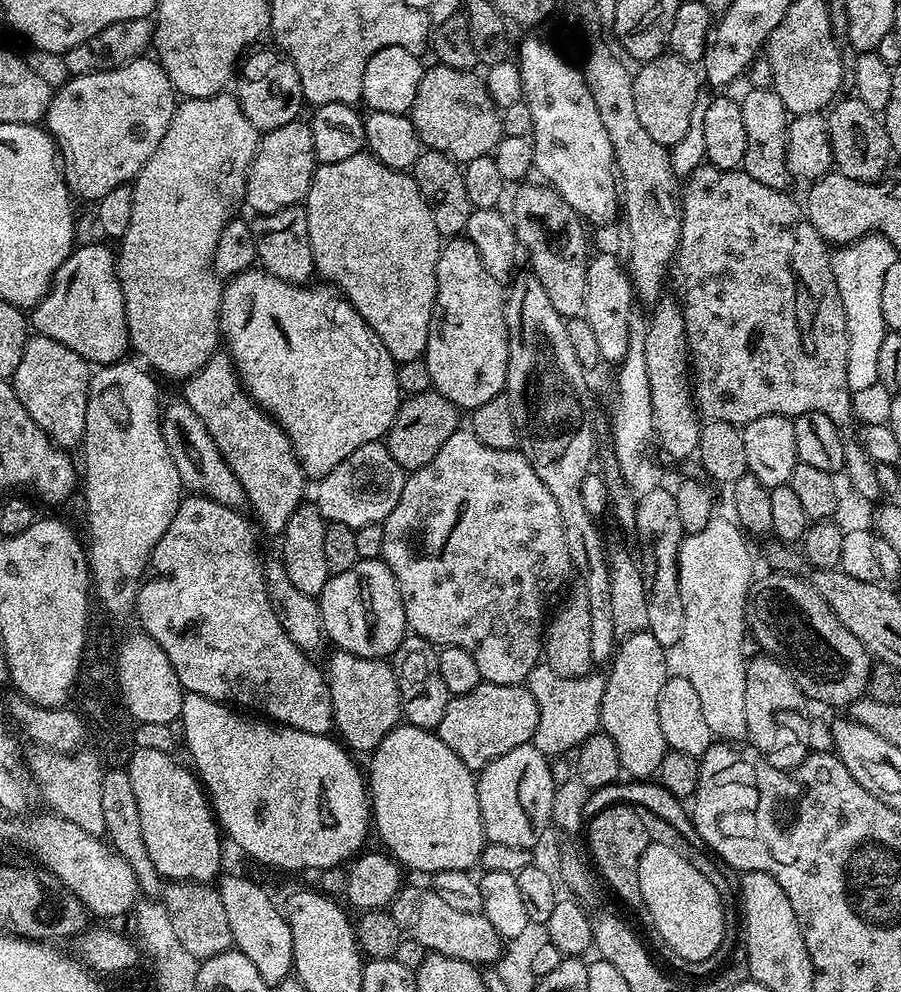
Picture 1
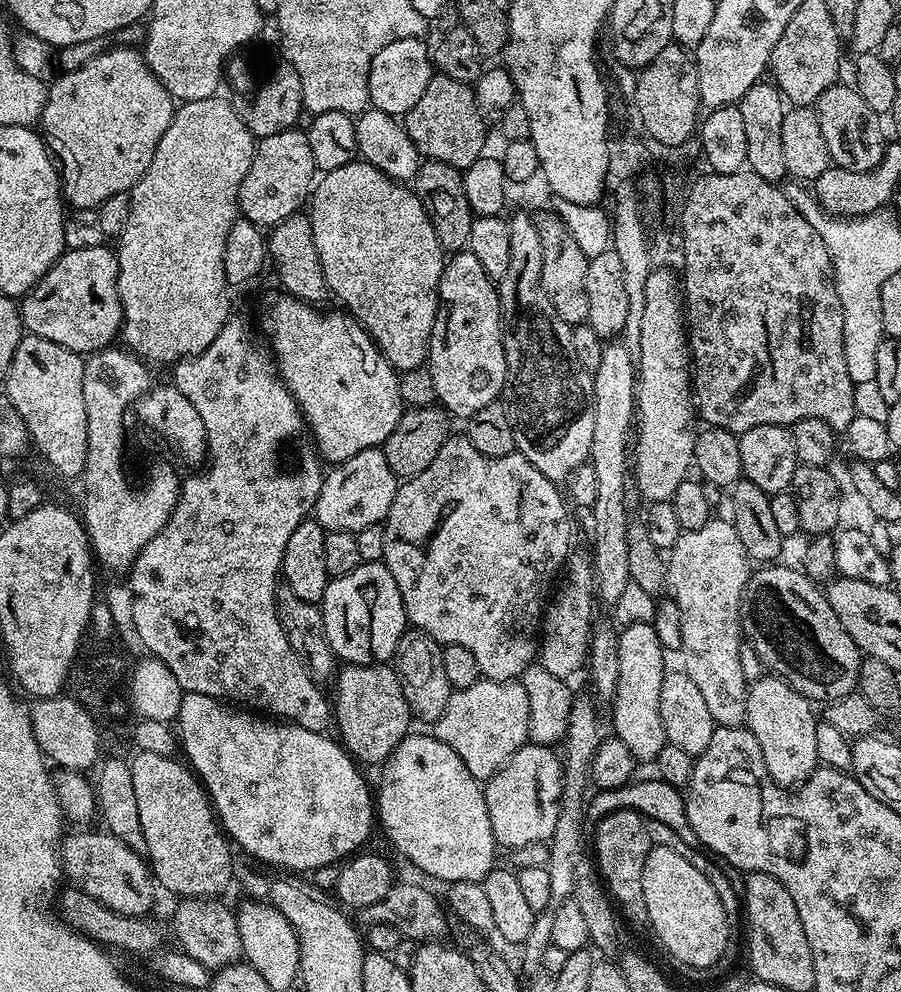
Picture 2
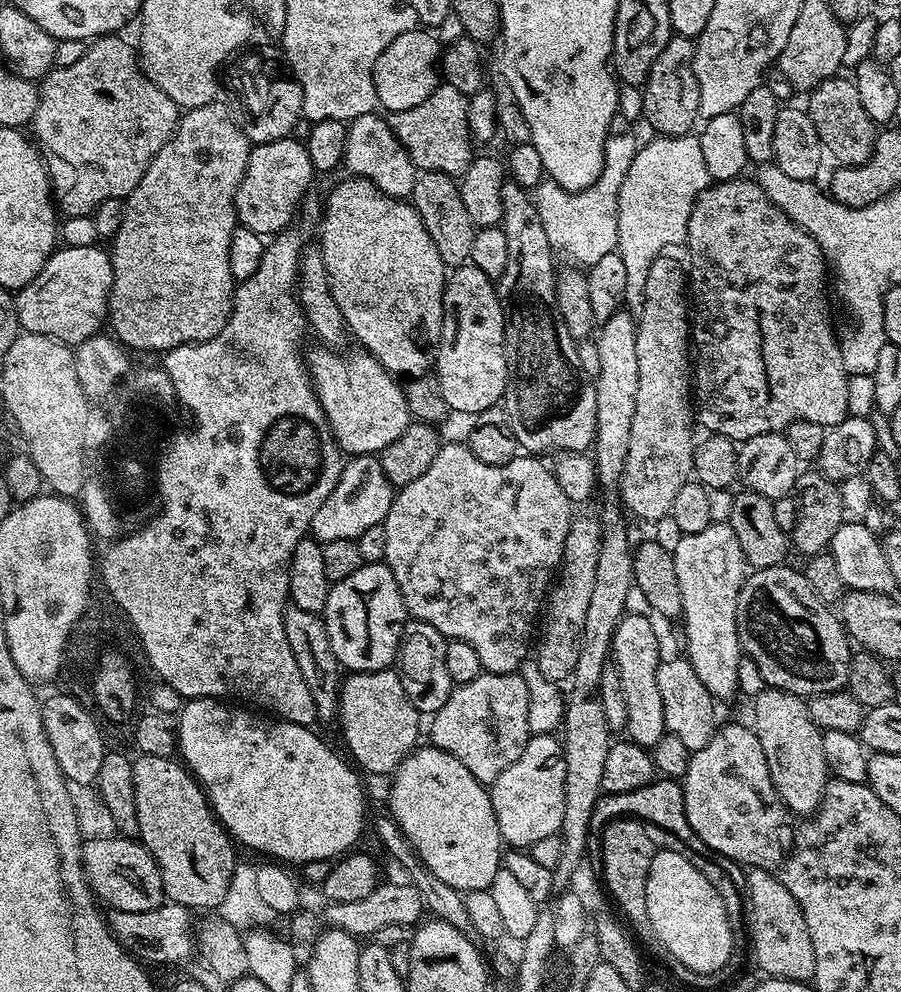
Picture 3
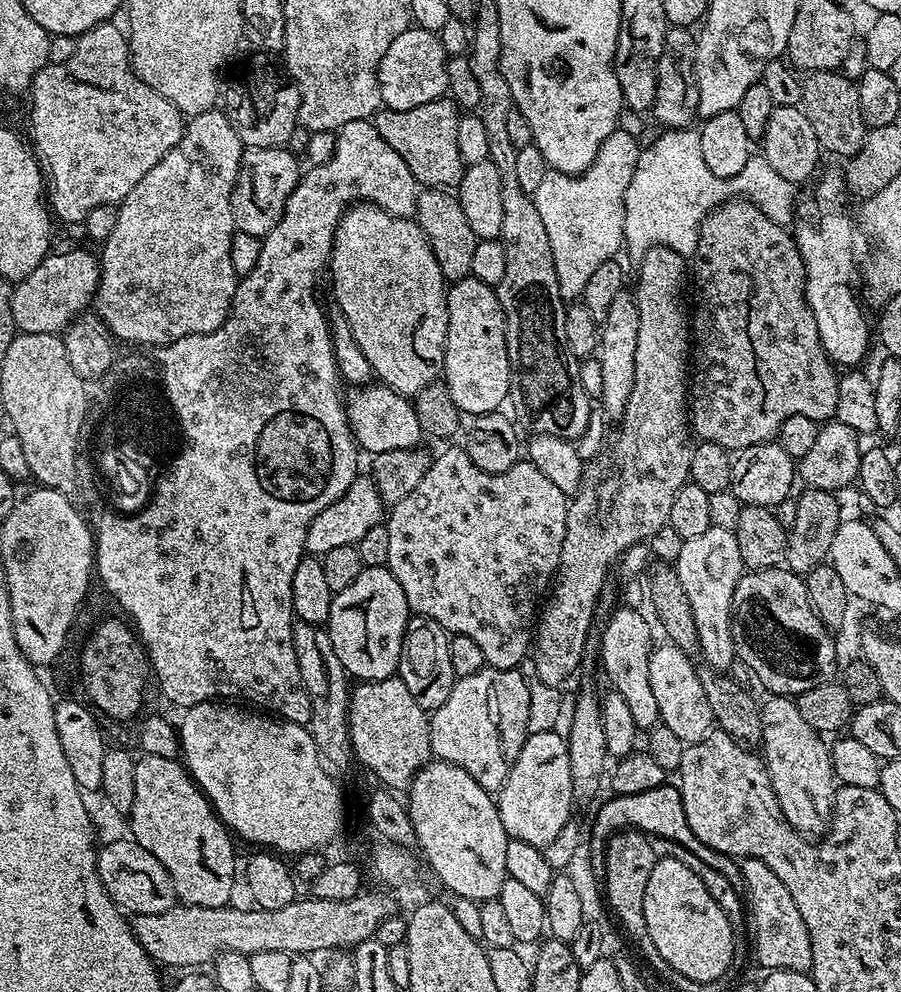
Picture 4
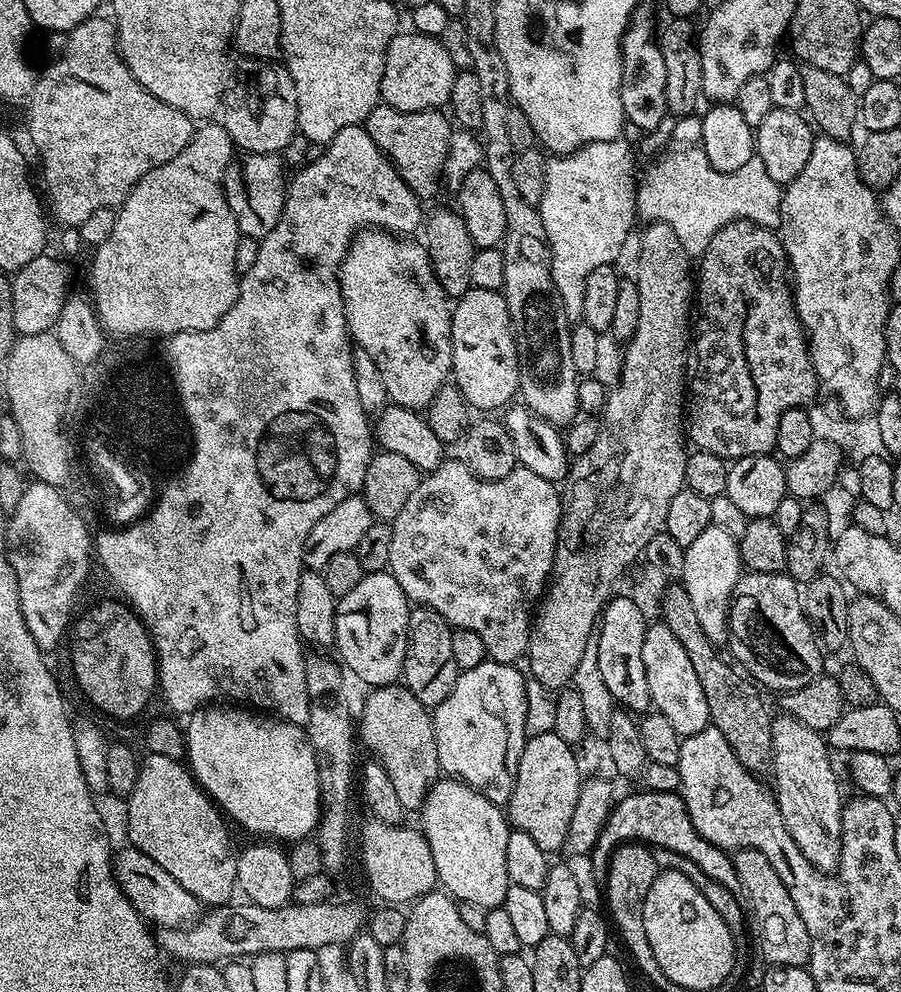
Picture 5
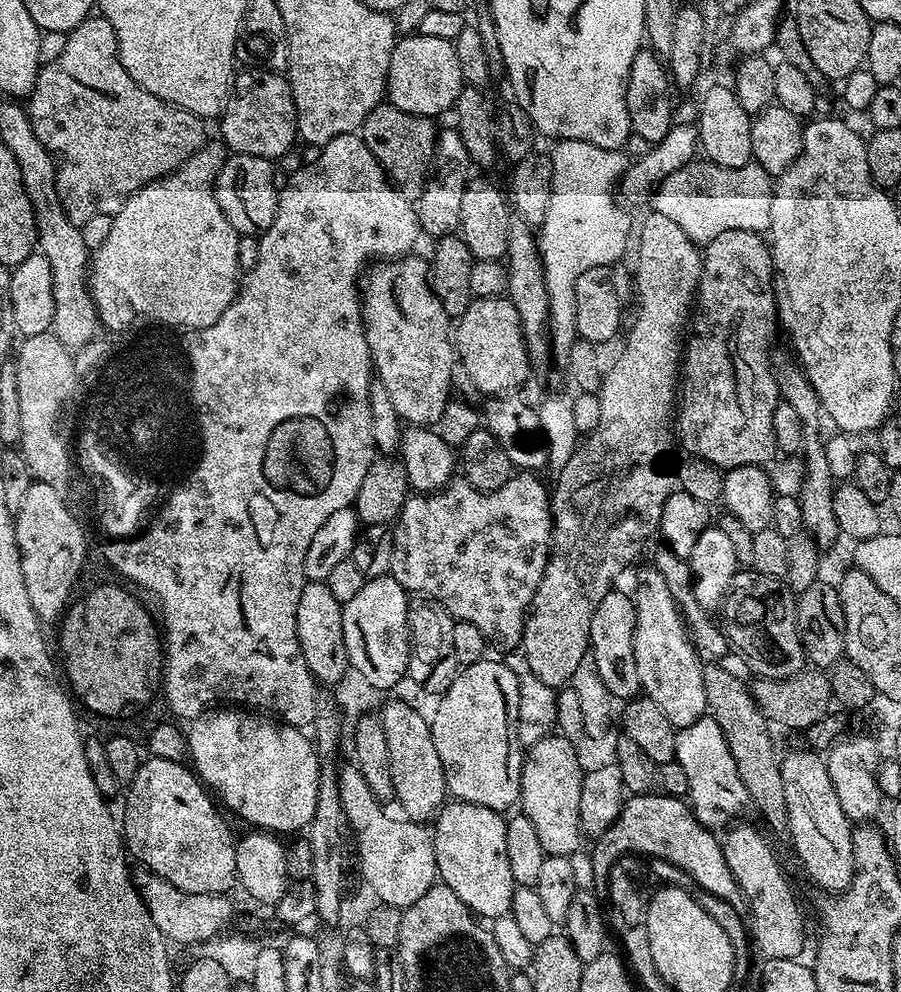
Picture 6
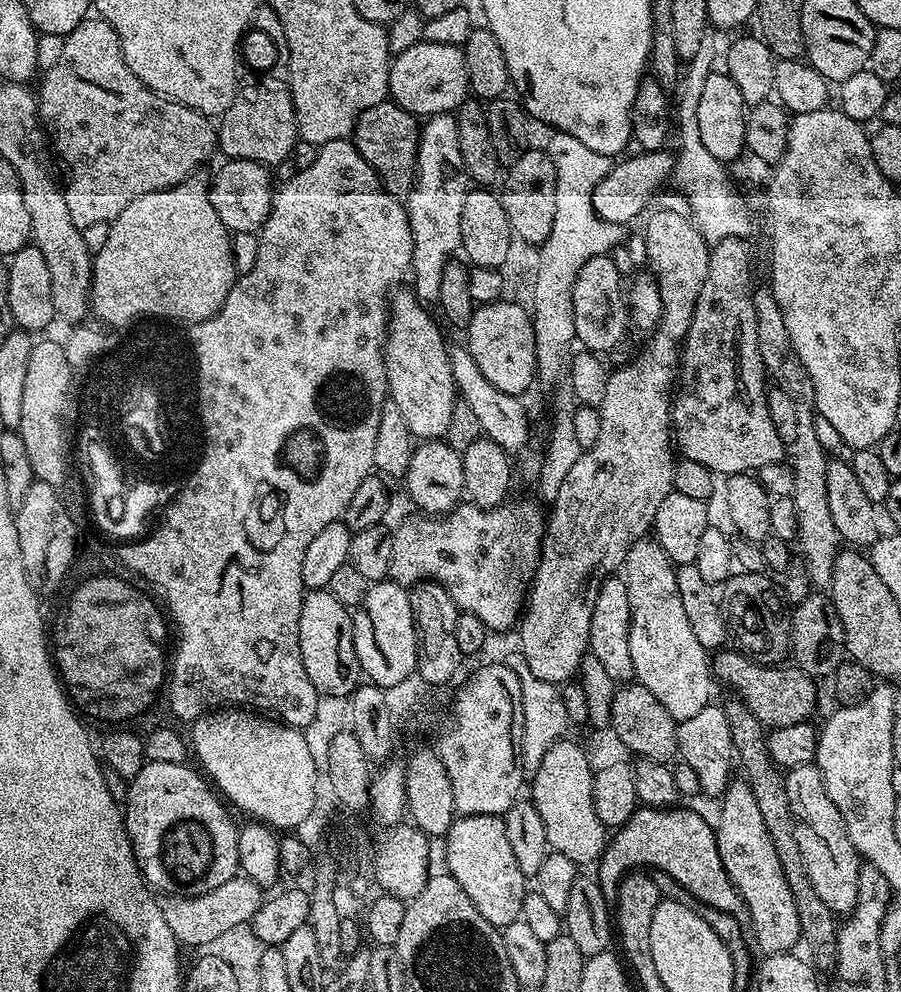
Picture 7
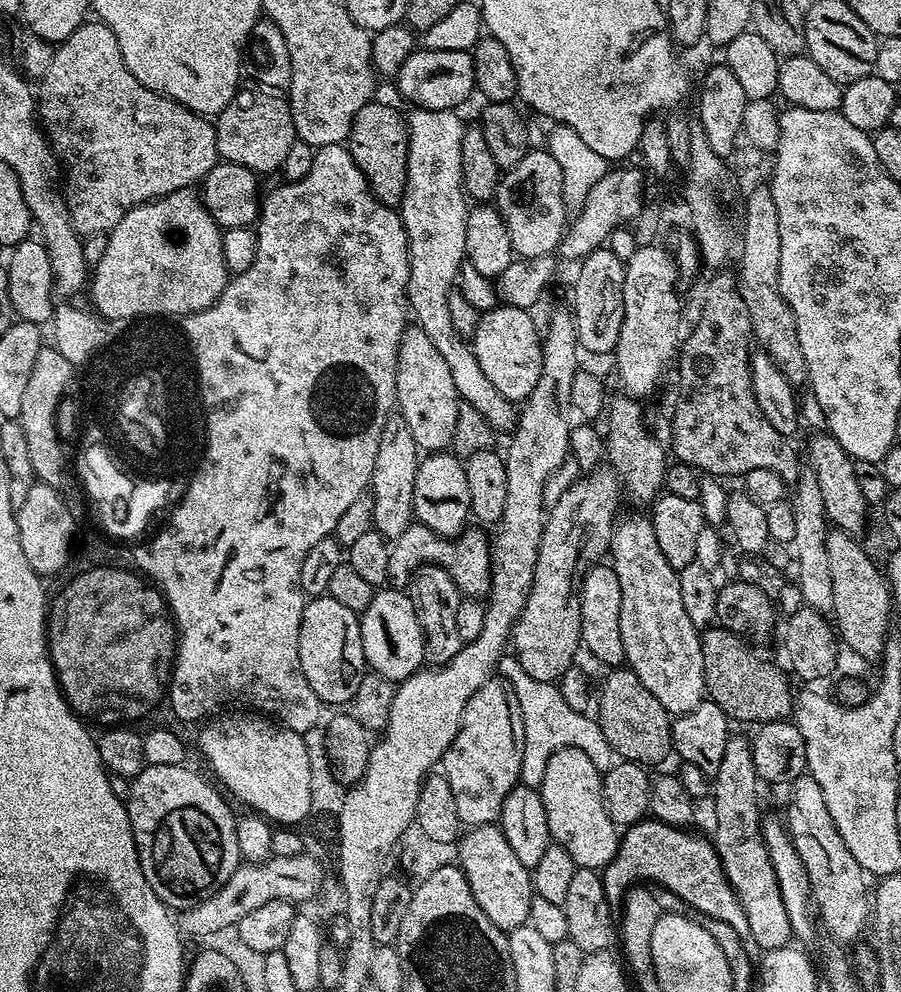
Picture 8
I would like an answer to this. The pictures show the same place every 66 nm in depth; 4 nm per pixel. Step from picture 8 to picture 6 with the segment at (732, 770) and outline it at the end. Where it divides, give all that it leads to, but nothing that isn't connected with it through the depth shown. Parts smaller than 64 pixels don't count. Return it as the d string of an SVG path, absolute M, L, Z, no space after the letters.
M733 823L727 829L729 832L722 836L722 843L726 866L730 866L730 874L734 874L750 902L750 936L751 939L756 939L755 951L759 955L761 952L764 960L797 959L804 948L804 916L792 893L792 884L788 881L775 850L768 845L769 837L764 837L752 824L740 823Z

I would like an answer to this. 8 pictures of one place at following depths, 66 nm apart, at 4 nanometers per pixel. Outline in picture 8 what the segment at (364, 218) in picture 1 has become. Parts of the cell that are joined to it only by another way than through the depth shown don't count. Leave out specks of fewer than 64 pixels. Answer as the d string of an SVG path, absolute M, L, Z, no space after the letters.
M418 326L409 327L402 338L398 354L396 408L398 414L406 418L406 426L410 434L414 434L414 442L421 453L443 452L451 445L454 426L458 426L461 403L454 386L454 377L450 375L450 366L446 366L442 354L434 350L434 342L430 342L430 338L426 338Z

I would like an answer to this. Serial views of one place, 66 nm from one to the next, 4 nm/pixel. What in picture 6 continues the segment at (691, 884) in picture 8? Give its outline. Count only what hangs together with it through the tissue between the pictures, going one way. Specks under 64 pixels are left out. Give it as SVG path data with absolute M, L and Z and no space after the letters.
M656 790L629 795L610 830L595 837L593 844L596 845L592 848L591 887L597 893L607 893L610 870L614 862L624 856L665 860L686 870L686 874L694 878L699 891L714 894L714 898L722 898L724 902L730 902L730 906L734 906L740 916L751 917L750 902L734 874L730 874L730 866L726 866L723 843L716 835L713 829L707 828L695 816L687 799L661 794Z

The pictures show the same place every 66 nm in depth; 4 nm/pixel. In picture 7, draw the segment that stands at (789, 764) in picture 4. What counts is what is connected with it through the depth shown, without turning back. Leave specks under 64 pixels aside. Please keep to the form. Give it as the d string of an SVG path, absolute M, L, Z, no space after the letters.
M815 763L800 765L791 769L783 779L789 808L796 823L798 847L810 882L832 913L851 914L860 897L862 857L850 842L850 834L846 834L844 819L842 814L838 814L838 806L834 806L834 802L830 802L830 794L826 794L820 769Z

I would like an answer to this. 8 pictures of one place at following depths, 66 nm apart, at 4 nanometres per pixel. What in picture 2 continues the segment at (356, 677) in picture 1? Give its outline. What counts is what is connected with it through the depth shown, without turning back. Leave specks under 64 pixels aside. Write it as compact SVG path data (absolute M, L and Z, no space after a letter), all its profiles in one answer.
M387 663L382 664L344 664L335 673L334 685L336 684L336 700L334 696L334 724L340 727L339 739L343 747L361 765L383 765L389 754L409 735L414 717L410 706L406 702L406 694L402 694L402 682L396 676L395 667Z

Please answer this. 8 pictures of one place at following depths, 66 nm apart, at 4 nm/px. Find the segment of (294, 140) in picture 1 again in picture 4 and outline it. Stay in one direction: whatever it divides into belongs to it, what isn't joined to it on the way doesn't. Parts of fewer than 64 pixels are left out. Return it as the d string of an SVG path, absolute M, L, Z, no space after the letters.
M287 146L278 148L248 148L240 160L236 185L232 191L232 213L238 232L268 236L282 218L290 194L302 175L301 161Z

